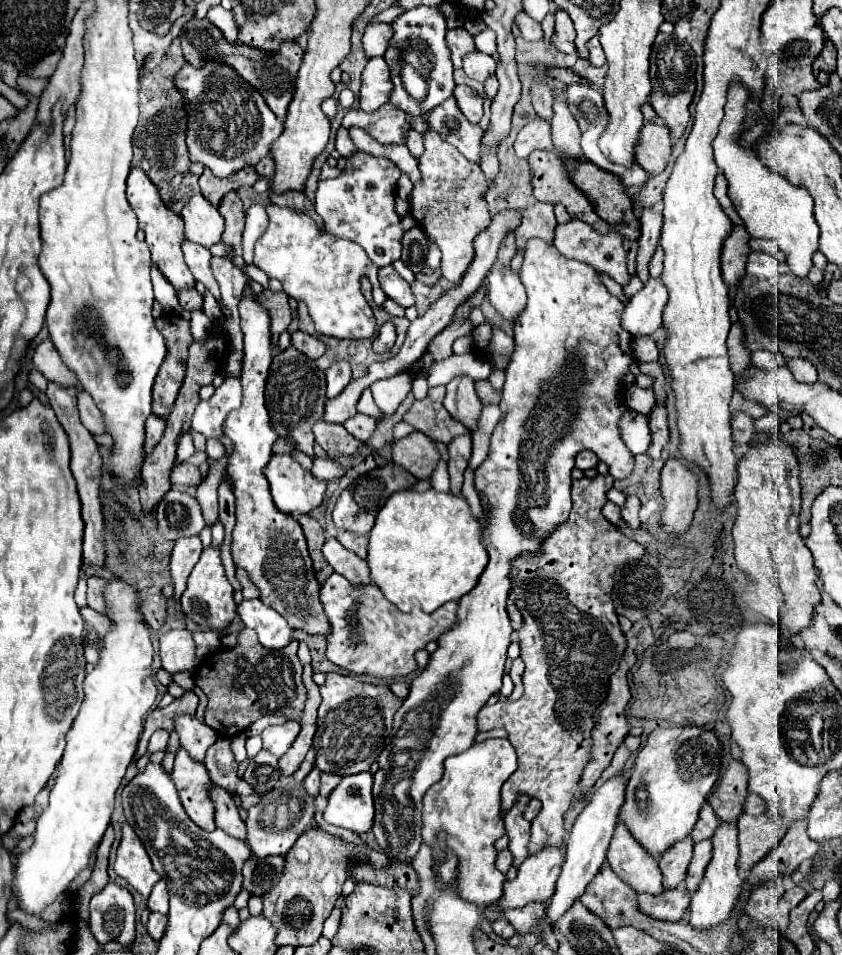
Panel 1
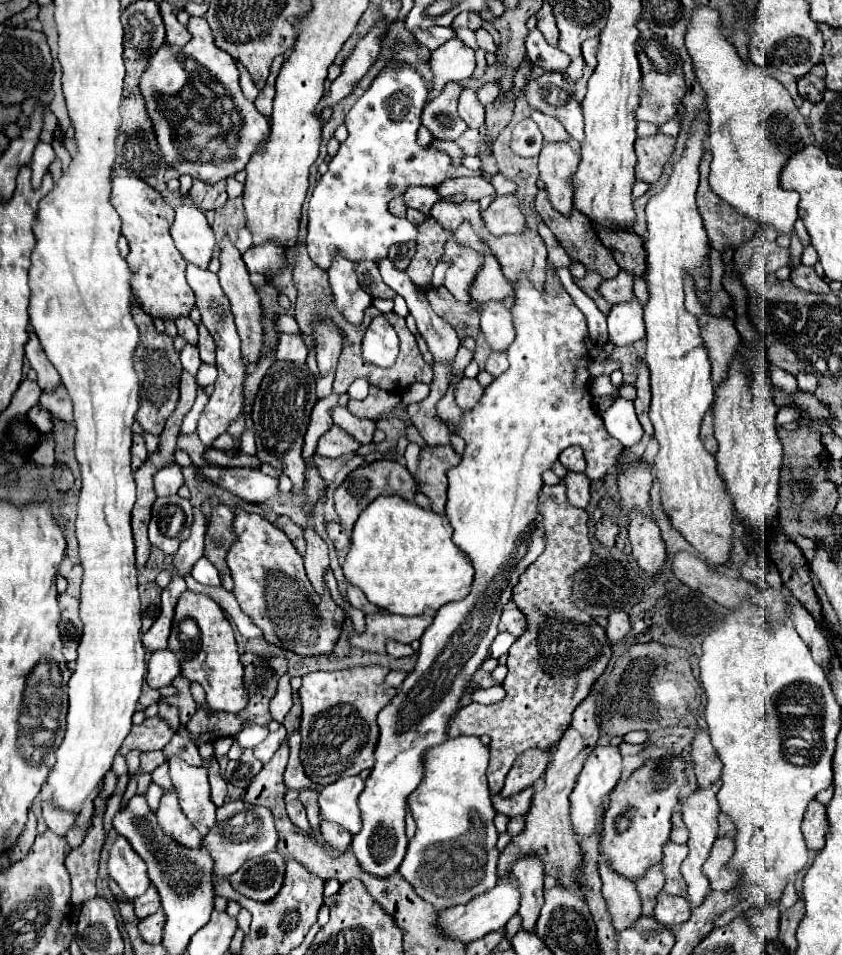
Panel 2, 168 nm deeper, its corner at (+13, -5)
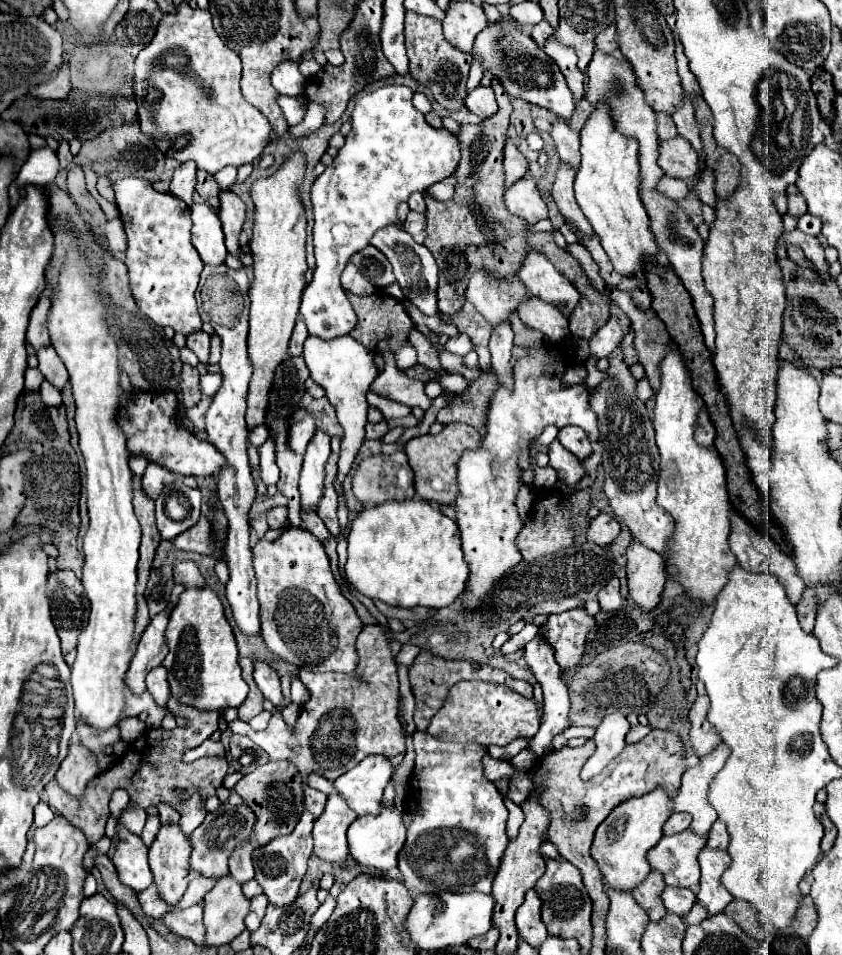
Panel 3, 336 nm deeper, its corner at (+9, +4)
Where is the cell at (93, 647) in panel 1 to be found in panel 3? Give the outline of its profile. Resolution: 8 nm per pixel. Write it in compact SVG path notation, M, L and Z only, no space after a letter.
M59 570L49 574L47 584L51 600L51 616L61 638L63 654L75 650L81 630L87 626L89 602L85 590L71 570Z

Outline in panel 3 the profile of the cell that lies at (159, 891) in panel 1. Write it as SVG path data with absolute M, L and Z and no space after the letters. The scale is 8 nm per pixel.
M153 884L145 890L141 890L137 896L139 896L139 904L141 904L143 912L155 920L159 920L169 908L165 902L161 902L161 896L157 896L157 886L153 886Z

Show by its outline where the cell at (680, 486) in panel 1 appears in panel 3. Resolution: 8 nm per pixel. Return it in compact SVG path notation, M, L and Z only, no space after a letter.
M633 540L627 548L627 582L631 598L643 612L649 612L659 604L665 580L665 558Z

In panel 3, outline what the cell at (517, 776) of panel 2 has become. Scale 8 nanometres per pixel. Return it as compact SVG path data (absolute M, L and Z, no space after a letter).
M535 636L527 646L525 646L525 660L531 668L531 672L535 674L537 682L543 686L543 720L541 720L541 728L539 732L529 740L527 744L527 750L531 750L537 758L543 758L545 754L551 754L555 748L553 748L553 736L571 728L571 720L569 720L569 714L571 714L571 702L569 702L569 692L567 692L567 684L563 682L563 674L561 674L561 668L559 664L555 662L553 658L553 650L543 642L541 636Z

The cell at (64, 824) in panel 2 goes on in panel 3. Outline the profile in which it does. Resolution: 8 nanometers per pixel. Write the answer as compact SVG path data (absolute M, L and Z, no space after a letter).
M81 744L69 746L67 758L61 762L55 782L73 798L81 798L87 782L97 774L95 756Z

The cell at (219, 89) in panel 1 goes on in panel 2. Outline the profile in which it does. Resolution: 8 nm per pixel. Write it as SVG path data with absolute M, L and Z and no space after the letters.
M191 17L187 23L191 41L183 47L163 43L147 63L147 69L139 77L139 91L143 95L147 115L153 123L157 145L167 161L179 173L187 173L193 179L215 185L245 169L251 155L261 151L269 137L269 121L255 109L251 101L245 99L239 87L239 69L235 59L225 51L215 47L209 23L205 17Z

